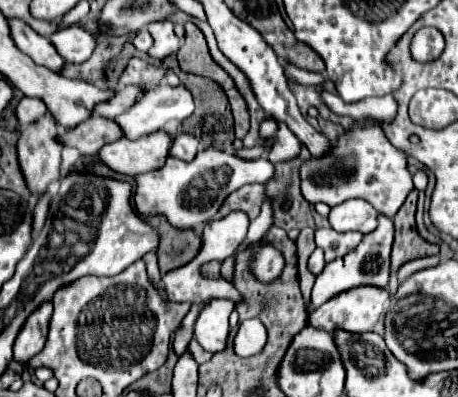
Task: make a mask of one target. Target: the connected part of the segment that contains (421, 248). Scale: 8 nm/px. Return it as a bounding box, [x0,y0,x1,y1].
[389,190,439,296]

